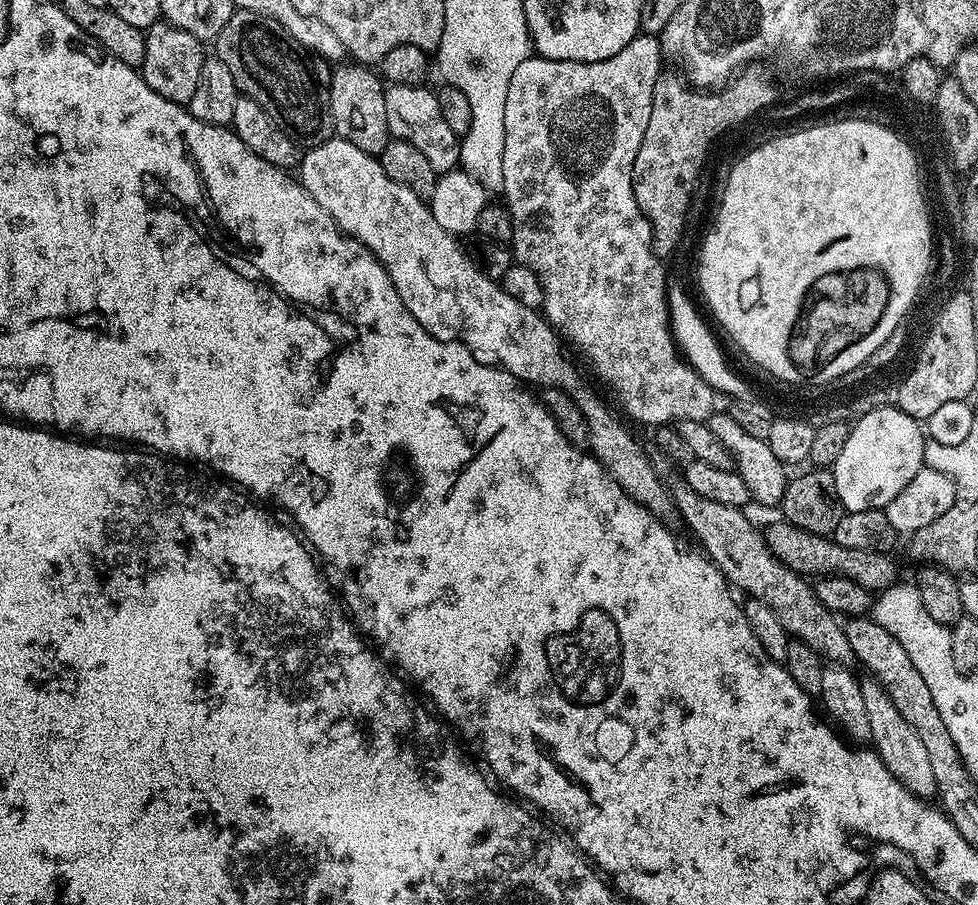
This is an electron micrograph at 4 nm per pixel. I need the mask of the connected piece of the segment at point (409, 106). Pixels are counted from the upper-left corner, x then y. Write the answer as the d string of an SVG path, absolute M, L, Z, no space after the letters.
M389 87L384 94L386 106L386 122L389 133L397 140L405 140L437 174L451 172L460 164L461 145L454 131L450 130L439 110L439 102L435 91L427 92L427 87L398 88Z

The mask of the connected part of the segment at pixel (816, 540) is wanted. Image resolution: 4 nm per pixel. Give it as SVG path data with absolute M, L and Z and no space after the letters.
M772 522L766 528L768 549L790 572L805 578L844 577L861 584L871 594L879 594L897 583L896 564L891 555L866 550L846 550L826 536L815 536L787 522Z

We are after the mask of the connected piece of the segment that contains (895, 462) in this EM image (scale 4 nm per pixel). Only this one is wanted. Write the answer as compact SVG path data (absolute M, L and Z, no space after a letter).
M901 408L870 410L851 425L842 452L830 467L835 499L844 512L887 508L926 464L926 436L921 425Z

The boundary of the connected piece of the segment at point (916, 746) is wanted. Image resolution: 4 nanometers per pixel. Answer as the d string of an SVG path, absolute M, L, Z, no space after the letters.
M871 678L860 680L862 703L866 706L866 715L870 722L870 744L881 762L888 767L890 774L898 778L900 785L921 798L932 798L937 795L934 782L934 770L930 770L930 756L926 754L926 746L902 714L898 714L898 706L890 700L884 687Z

